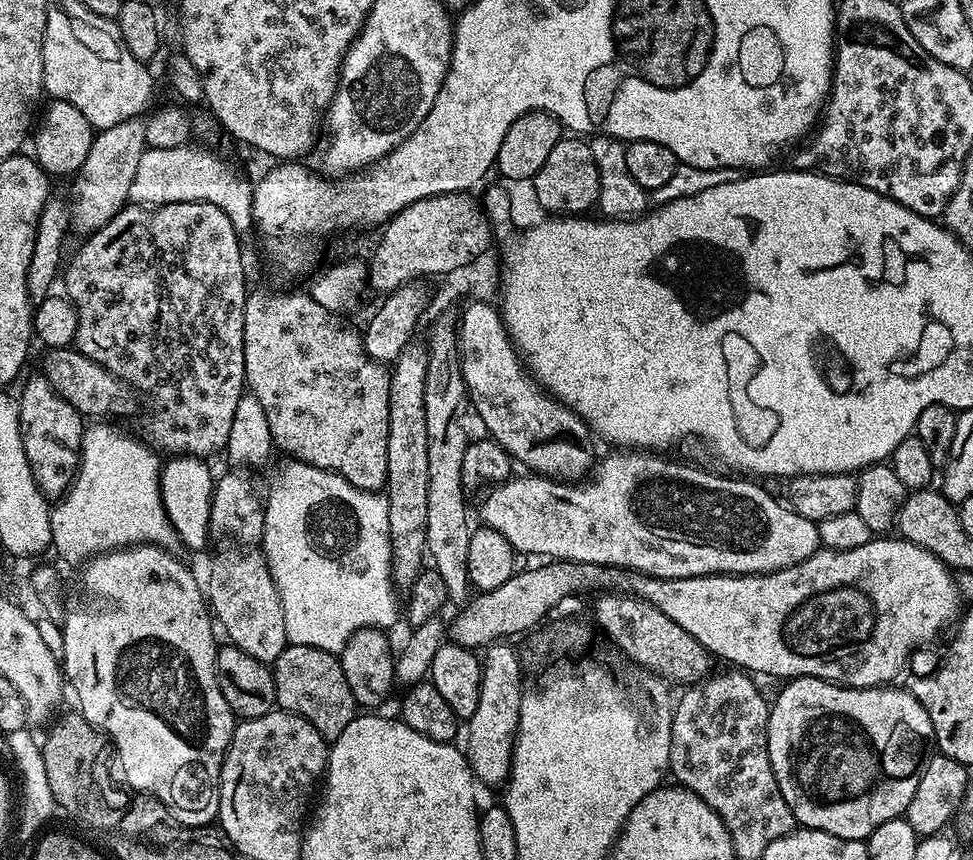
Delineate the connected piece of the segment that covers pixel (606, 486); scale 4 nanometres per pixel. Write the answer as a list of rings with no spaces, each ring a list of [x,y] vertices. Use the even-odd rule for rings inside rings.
[[[612,450],[609,456],[601,455],[599,457],[598,463],[593,467],[590,475],[583,482],[569,482],[567,480],[554,480],[550,476],[541,476],[539,474],[523,474],[524,476],[519,476],[519,474],[513,475],[511,478],[504,481],[502,484],[497,484],[495,486],[489,487],[488,492],[484,496],[484,501],[480,504],[480,516],[482,519],[483,527],[493,528],[498,530],[498,534],[502,534],[502,538],[506,538],[506,542],[510,542],[512,549],[518,553],[523,554],[524,552],[528,556],[544,556],[540,558],[547,558],[549,561],[554,560],[569,560],[570,562],[586,562],[587,564],[601,564],[602,566],[610,566],[611,568],[628,568],[632,572],[643,572],[645,576],[657,576],[658,578],[694,578],[695,576],[710,576],[713,574],[723,574],[725,576],[757,576],[758,574],[766,574],[767,572],[777,572],[783,568],[789,568],[794,566],[798,562],[802,562],[806,558],[810,558],[816,552],[820,551],[822,545],[820,539],[818,538],[818,530],[816,529],[817,521],[811,520],[810,518],[802,518],[802,514],[798,514],[794,511],[791,506],[787,503],[775,500],[766,489],[763,488],[763,483],[753,482],[748,478],[740,478],[744,480],[731,480],[728,476],[715,476],[712,472],[703,472],[700,468],[691,468],[688,464],[679,464],[676,460],[663,460],[663,455],[657,454],[652,450]]]

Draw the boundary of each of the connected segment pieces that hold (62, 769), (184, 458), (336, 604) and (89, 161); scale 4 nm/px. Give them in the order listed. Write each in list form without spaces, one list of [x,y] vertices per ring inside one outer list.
[[[71,711],[66,713],[49,730],[48,737],[43,737],[42,740],[50,794],[54,794],[61,809],[64,807],[74,819],[81,820],[86,827],[119,829],[128,809],[130,796],[118,780],[116,785],[116,780],[112,777],[114,749],[99,728],[86,722],[86,718],[81,716],[79,711]]]
[[[176,454],[165,459],[160,469],[160,501],[166,510],[166,518],[170,518],[170,526],[174,526],[177,541],[188,548],[204,548],[207,546],[208,540],[210,541],[208,523],[210,522],[214,475],[212,476],[211,470],[204,464],[207,463],[199,456]]]
[[[303,462],[288,463],[292,464],[277,474],[268,496],[266,492],[262,551],[282,598],[289,644],[314,646],[339,654],[357,632],[366,628],[388,630],[396,620],[388,497],[362,490],[346,482],[337,472]]]
[[[140,116],[118,122],[118,126],[99,129],[95,133],[90,152],[72,180],[70,209],[76,228],[85,228],[85,233],[91,234],[113,220],[120,209],[129,203],[130,182],[134,182],[138,162],[144,153],[145,138],[146,126]]]

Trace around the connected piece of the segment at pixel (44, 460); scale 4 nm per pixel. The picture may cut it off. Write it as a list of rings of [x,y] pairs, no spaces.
[[[36,374],[25,382],[24,389],[18,395],[18,403],[22,446],[26,450],[26,458],[30,462],[36,485],[49,498],[63,497],[76,477],[85,421],[80,412],[74,410],[70,402],[66,402],[66,398],[56,393],[54,386],[50,386],[43,374]]]

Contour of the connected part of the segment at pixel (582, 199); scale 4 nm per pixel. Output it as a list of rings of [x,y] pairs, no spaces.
[[[562,138],[550,150],[546,157],[546,162],[542,162],[542,170],[532,177],[534,187],[538,194],[538,201],[541,203],[543,211],[552,216],[578,216],[587,213],[587,208],[595,209],[597,207],[596,199],[600,193],[598,186],[598,166],[594,162],[591,143],[584,138]]]

